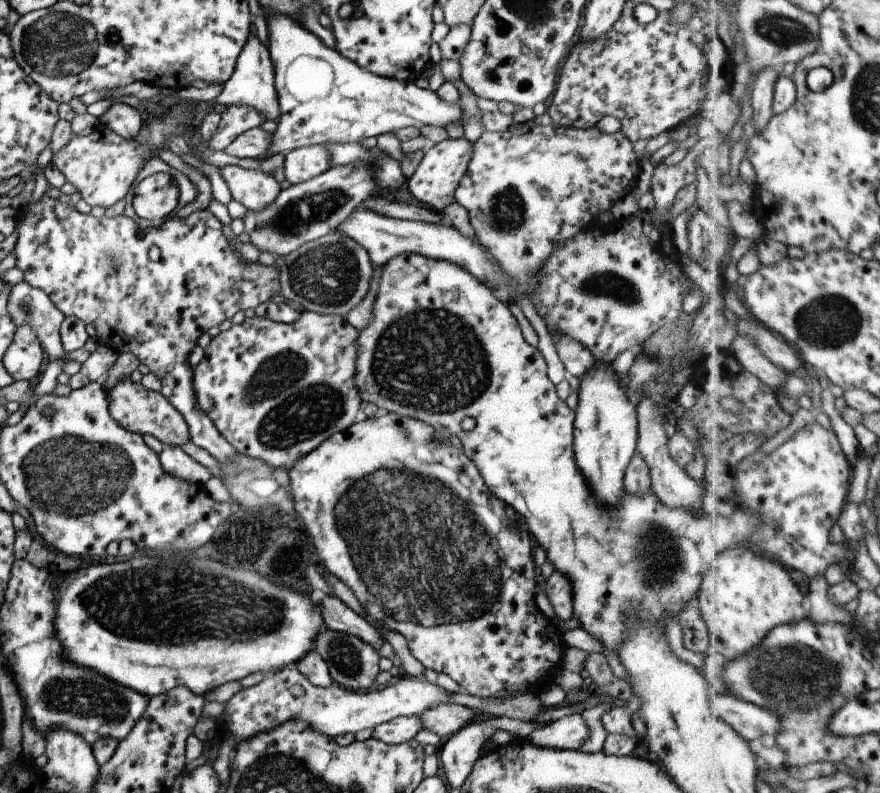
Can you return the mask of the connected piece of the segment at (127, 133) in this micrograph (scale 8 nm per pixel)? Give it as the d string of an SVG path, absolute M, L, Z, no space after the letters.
M112 104L98 120L110 126L123 139L137 139L142 128L144 116L125 104Z

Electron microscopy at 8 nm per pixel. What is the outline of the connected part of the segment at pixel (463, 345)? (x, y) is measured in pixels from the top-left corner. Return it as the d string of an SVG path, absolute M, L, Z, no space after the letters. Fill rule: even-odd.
M416 253L396 255L382 266L376 296L370 312L372 315L370 322L356 332L358 336L356 339L356 358L354 359L355 382L362 404L374 404L379 412L394 413L397 416L411 418L431 426L434 430L446 430L447 433L455 435L461 441L463 454L477 468L485 487L523 520L534 545L545 552L546 560L552 564L553 571L562 573L572 583L572 618L576 618L579 627L597 639L604 648L612 650L616 654L622 638L626 636L626 630L633 621L638 621L639 617L657 625L660 633L665 635L664 619L667 614L676 620L678 613L684 609L688 601L698 591L701 578L708 570L708 564L713 559L719 564L726 549L737 545L748 545L750 535L756 533L760 521L758 517L746 511L730 511L724 508L710 507L695 513L694 511L683 511L680 507L669 509L654 496L652 490L643 495L629 495L624 490L624 496L617 510L609 511L608 507L601 507L600 503L592 498L589 488L574 464L572 452L574 412L569 410L565 402L557 397L556 386L547 379L543 356L535 347L531 347L525 342L515 318L509 311L509 306L499 302L488 287L477 282L465 270L452 263L435 261ZM464 418L475 420L475 426L467 432L461 430L461 421Z

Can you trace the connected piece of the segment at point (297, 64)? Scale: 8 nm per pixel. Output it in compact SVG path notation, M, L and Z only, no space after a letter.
M277 14L267 17L265 15L265 22L269 34L269 45L266 47L266 50L269 52L269 57L273 64L274 88L275 93L277 94L280 116L277 122L276 132L270 136L270 144L268 145L269 152L264 154L265 158L257 159L267 159L276 154L287 154L294 149L310 145L325 145L327 143L360 143L361 140L365 140L367 137L377 137L384 133L395 133L397 130L405 129L406 127L412 127L419 130L422 126L435 126L445 129L445 127L450 124L464 124L463 110L461 109L460 102L447 103L441 101L431 90L417 88L414 83L407 83L406 81L400 82L394 79L370 74L368 71L356 66L353 62L340 56L335 49L329 49L327 46L324 46L324 44L321 43L311 32L308 32L303 26L301 26L301 24L295 22L293 19L289 19L287 16Z

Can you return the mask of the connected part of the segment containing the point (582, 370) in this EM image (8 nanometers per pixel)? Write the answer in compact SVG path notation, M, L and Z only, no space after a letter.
M558 333L549 334L551 334L561 364L571 376L581 379L596 366L596 361L591 354L571 338Z

